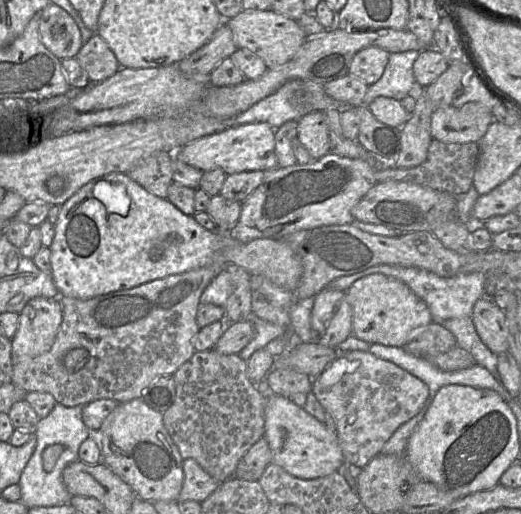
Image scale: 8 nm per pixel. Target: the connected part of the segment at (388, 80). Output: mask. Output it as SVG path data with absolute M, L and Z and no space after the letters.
M410 50L391 53L381 78L368 87L362 106L368 107L374 99L380 96L401 101L407 95L415 92L417 83L413 73L413 65L420 52Z

